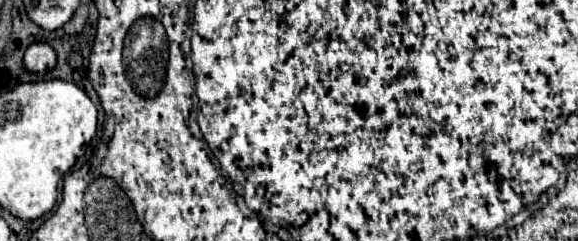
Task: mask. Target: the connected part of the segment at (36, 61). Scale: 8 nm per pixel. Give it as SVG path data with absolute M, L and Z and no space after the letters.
M32 44L24 52L24 68L28 72L48 72L56 66L56 52L48 44Z

